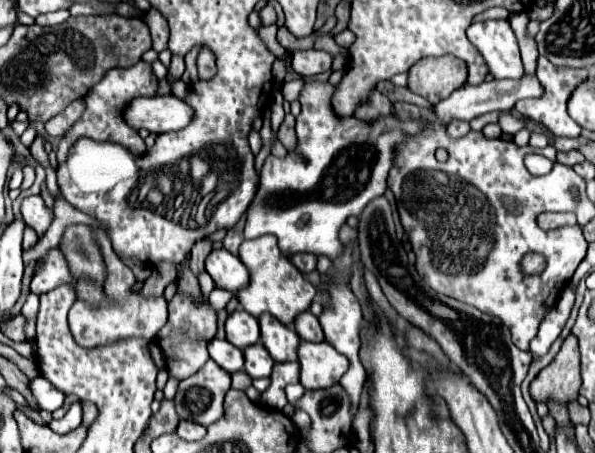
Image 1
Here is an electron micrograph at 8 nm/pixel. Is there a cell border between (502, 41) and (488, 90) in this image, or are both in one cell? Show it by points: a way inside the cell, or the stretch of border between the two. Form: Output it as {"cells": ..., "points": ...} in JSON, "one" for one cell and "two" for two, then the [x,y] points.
{"cells":"two","points":[[495,79],[519,80],[524,75],[524,72]]}

